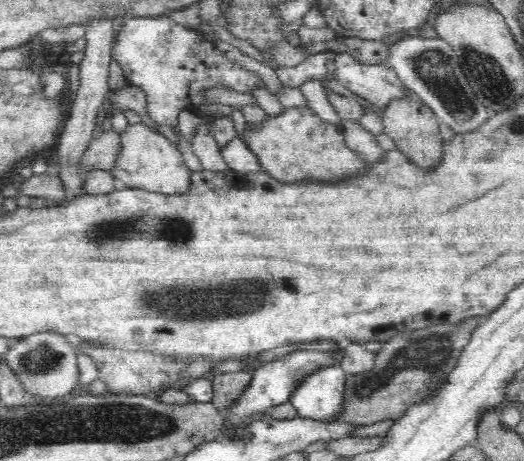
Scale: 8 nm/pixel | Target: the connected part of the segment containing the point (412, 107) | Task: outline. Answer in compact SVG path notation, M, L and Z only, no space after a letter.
M396 100L383 109L384 134L392 140L394 150L398 151L408 163L424 173L434 173L443 166L445 142L438 131L439 120L428 106L416 101Z

